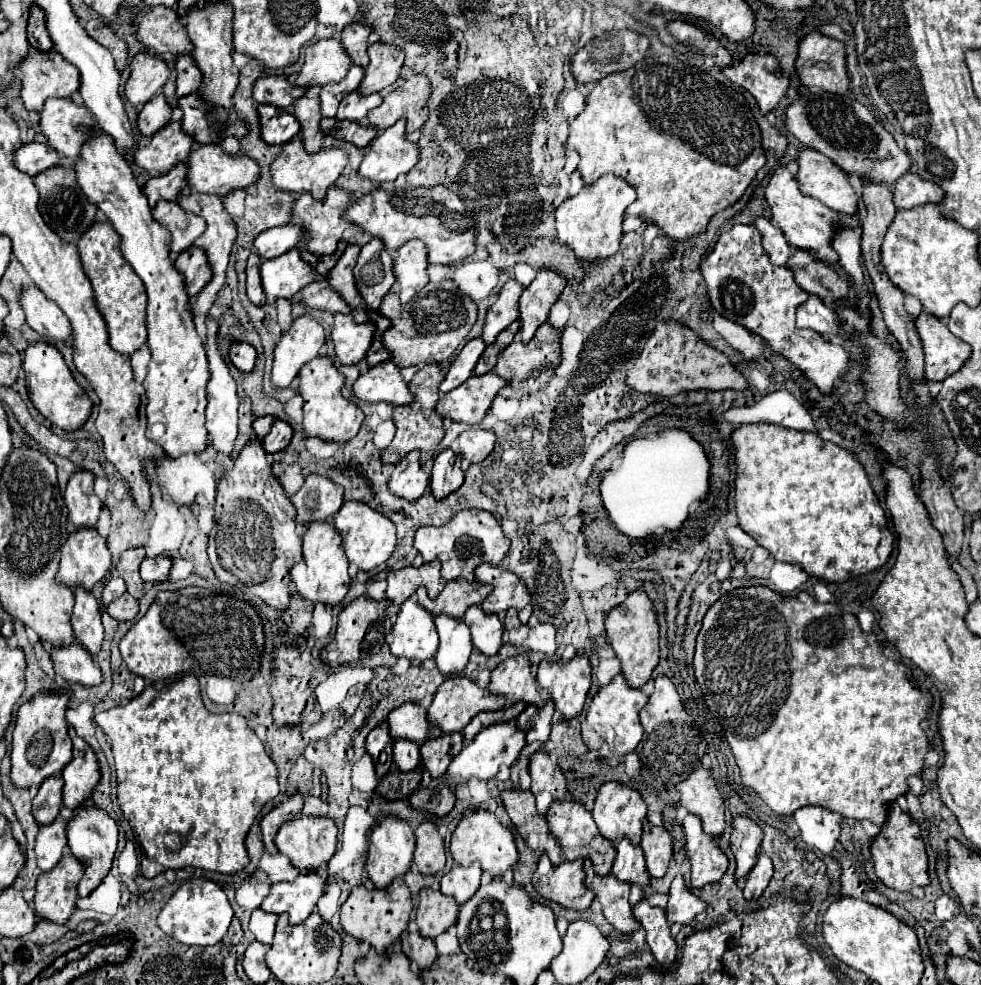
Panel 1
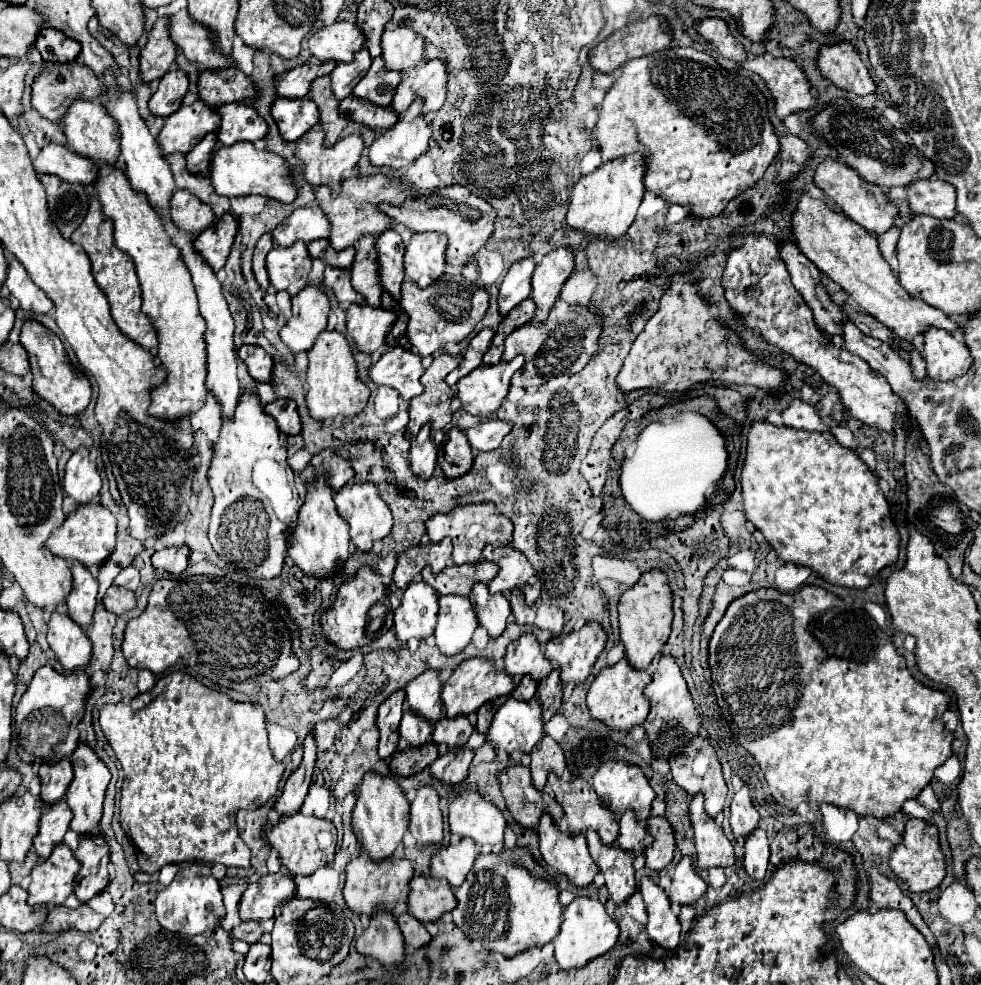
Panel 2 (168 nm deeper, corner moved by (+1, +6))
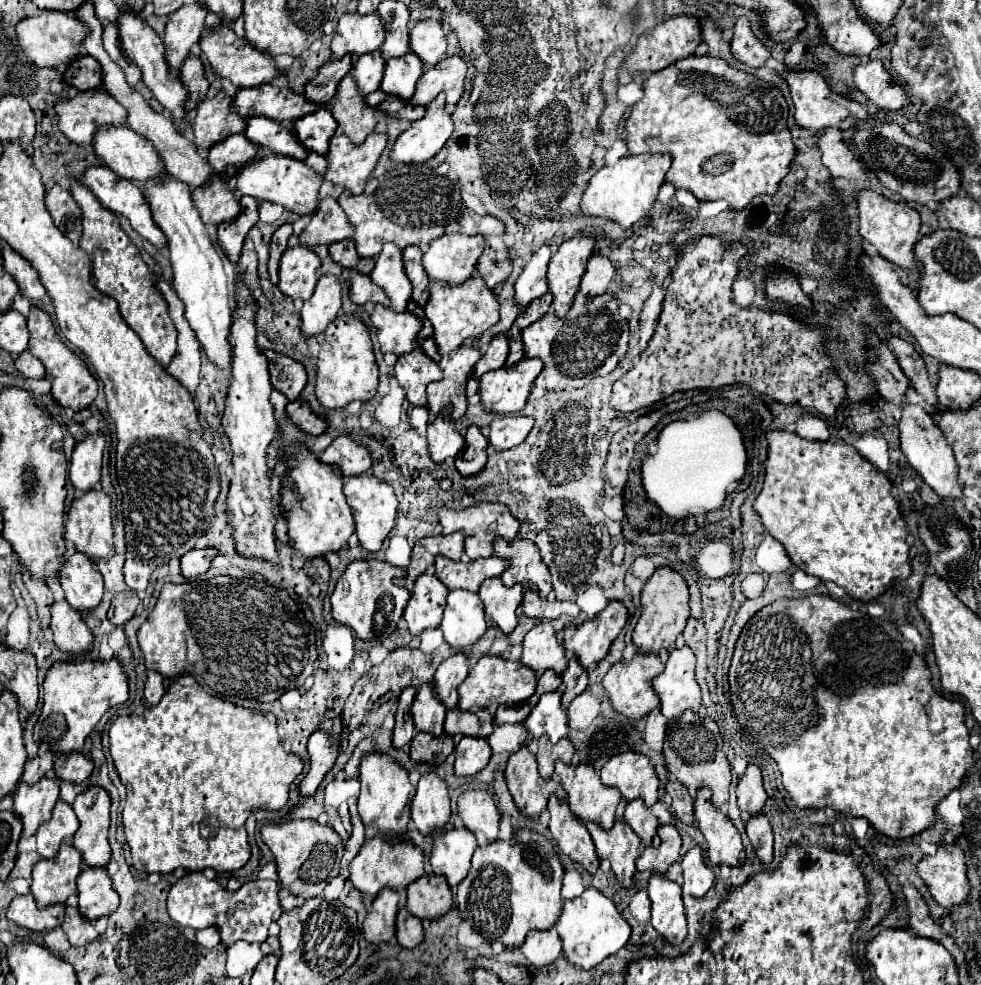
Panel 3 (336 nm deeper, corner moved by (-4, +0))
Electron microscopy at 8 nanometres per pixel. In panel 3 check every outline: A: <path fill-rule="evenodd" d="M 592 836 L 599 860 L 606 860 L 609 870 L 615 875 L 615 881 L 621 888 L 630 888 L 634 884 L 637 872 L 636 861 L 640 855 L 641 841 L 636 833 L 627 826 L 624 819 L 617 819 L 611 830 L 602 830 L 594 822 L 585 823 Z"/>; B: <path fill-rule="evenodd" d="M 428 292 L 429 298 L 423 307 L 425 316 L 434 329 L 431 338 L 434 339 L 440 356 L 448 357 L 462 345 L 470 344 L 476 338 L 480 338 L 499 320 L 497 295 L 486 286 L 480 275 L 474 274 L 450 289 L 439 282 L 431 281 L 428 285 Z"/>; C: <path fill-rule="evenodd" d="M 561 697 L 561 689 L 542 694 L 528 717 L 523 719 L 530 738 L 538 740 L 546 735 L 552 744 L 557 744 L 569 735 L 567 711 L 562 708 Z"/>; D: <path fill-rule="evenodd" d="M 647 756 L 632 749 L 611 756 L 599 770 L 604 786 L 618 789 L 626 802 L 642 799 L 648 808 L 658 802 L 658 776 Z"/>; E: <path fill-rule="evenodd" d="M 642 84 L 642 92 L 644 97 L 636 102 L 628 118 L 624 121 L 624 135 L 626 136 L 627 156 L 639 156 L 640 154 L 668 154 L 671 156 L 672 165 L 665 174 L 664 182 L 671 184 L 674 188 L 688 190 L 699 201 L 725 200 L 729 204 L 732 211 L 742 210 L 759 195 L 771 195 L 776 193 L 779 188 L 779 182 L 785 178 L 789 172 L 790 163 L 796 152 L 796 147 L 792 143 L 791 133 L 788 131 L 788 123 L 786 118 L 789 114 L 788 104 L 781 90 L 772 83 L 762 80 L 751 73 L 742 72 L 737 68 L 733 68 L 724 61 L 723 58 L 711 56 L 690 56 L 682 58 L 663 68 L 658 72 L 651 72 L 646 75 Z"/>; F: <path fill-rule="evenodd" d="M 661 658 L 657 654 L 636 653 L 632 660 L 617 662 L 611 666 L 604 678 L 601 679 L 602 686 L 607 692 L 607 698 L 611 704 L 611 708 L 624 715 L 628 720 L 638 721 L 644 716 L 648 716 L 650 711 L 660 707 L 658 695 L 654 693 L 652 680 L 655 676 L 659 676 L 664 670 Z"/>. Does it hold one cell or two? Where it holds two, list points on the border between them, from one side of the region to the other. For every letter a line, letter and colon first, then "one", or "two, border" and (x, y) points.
A: one
B: one
C: one
D: one
E: one
F: one

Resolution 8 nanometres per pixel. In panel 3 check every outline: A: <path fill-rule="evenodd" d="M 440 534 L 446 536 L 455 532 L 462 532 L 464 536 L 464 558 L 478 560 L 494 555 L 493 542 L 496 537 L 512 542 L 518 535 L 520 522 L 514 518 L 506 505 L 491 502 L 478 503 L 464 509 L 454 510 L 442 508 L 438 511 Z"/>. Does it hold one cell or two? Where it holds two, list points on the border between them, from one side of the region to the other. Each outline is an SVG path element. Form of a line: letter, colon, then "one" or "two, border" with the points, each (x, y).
A: one

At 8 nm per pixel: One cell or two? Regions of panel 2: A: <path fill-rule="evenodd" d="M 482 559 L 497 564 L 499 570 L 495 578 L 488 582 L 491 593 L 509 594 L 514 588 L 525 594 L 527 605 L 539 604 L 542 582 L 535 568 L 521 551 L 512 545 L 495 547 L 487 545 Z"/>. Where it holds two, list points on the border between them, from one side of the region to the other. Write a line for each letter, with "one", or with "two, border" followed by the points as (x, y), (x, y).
A: one

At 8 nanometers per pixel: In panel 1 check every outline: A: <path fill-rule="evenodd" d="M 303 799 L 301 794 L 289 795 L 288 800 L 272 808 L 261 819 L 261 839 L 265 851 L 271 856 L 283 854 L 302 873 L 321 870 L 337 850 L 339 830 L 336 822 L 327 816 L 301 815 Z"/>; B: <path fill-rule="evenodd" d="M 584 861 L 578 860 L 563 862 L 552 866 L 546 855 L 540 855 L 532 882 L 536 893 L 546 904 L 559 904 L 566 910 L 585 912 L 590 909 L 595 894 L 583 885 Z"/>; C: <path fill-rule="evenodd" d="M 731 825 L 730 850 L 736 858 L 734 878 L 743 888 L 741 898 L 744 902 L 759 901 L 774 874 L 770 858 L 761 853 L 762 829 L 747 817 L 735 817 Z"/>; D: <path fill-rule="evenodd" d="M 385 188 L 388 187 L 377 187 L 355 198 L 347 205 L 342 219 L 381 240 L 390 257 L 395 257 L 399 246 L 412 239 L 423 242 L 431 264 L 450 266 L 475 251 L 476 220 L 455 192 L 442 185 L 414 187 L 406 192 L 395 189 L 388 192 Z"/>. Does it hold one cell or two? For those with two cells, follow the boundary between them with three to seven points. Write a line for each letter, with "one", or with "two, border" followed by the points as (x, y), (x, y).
A: two, border (300, 815), (285, 822), (277, 830), (274, 843), (279, 853)
B: one
C: two, border (760, 852), (752, 869), (742, 883)
D: one

